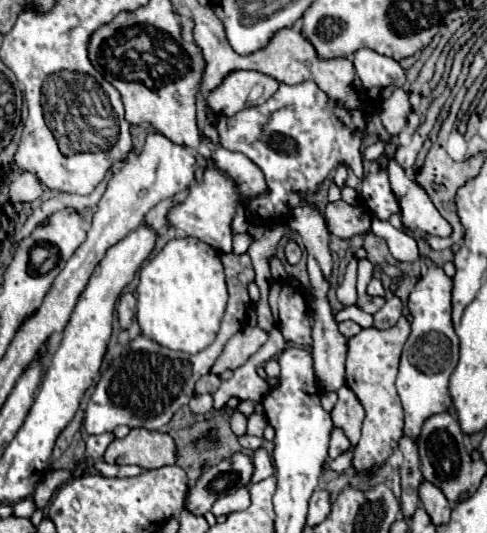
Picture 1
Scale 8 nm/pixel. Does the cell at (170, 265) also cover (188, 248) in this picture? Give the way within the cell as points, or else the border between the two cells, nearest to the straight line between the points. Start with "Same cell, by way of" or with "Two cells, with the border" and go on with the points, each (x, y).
Same cell, by way of (182, 268)

